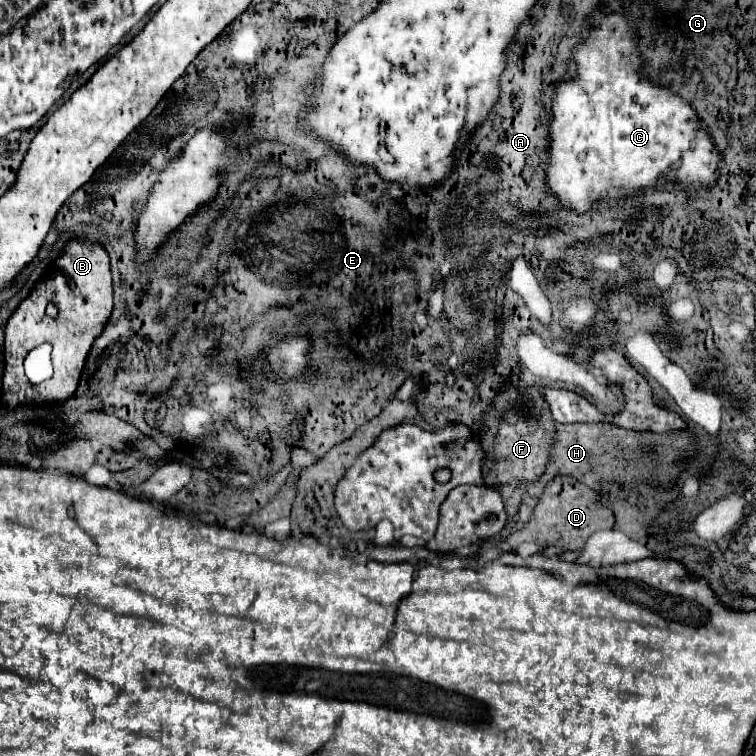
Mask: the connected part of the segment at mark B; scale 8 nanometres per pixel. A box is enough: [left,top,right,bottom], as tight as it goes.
[3,237,113,407]

